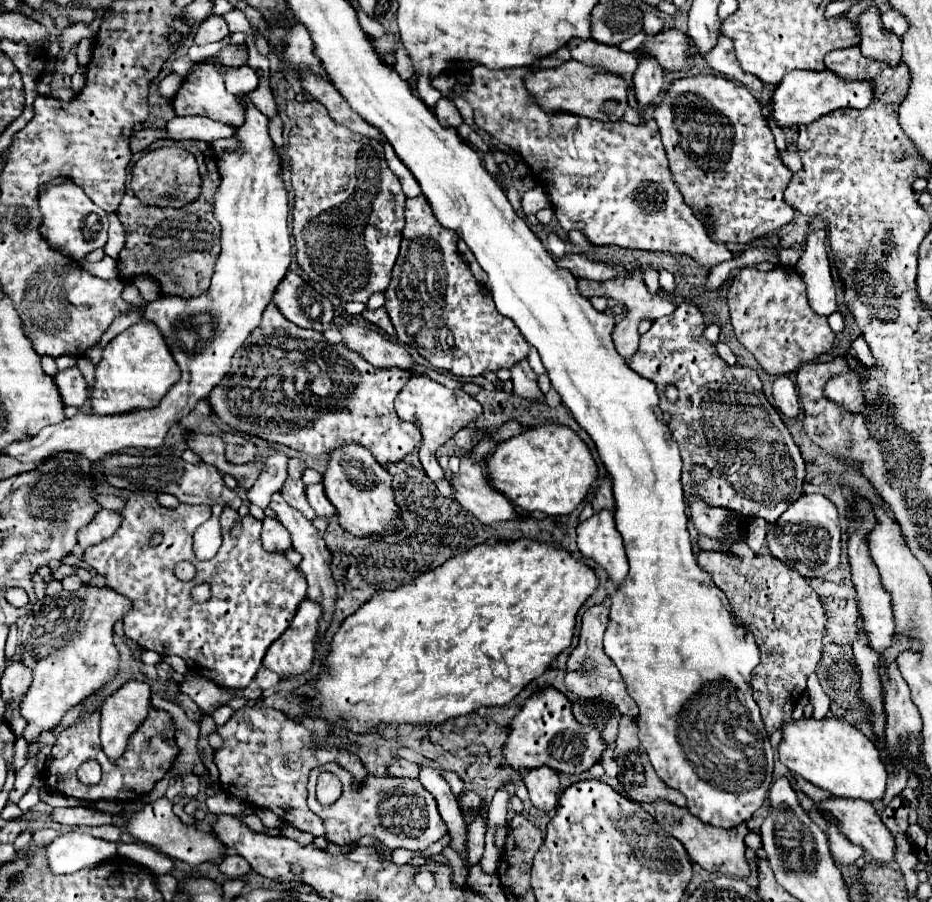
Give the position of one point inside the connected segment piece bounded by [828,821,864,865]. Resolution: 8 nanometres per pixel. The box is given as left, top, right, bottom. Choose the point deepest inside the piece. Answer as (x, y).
(844, 852)

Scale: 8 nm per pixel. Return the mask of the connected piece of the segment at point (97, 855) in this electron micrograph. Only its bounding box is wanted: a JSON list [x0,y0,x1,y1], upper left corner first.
[48,833,118,875]

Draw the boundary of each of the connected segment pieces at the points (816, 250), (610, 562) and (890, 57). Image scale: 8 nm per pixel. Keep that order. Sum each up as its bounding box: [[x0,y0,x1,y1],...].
[[796,229,836,315],[576,511,628,587],[858,7,902,65]]

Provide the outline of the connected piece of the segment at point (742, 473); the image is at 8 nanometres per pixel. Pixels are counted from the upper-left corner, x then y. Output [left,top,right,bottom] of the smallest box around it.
[626,305,804,523]

